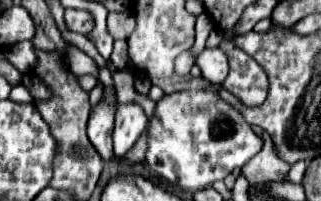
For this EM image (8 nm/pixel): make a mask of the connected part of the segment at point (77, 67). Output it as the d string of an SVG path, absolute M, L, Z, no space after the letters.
M69 44L69 56L71 56L71 66L69 66L69 68L71 68L75 74L91 74L91 76L95 76L97 82L99 82L97 64L95 64L93 58L89 58L85 52L77 50L77 48L71 46L71 44Z

